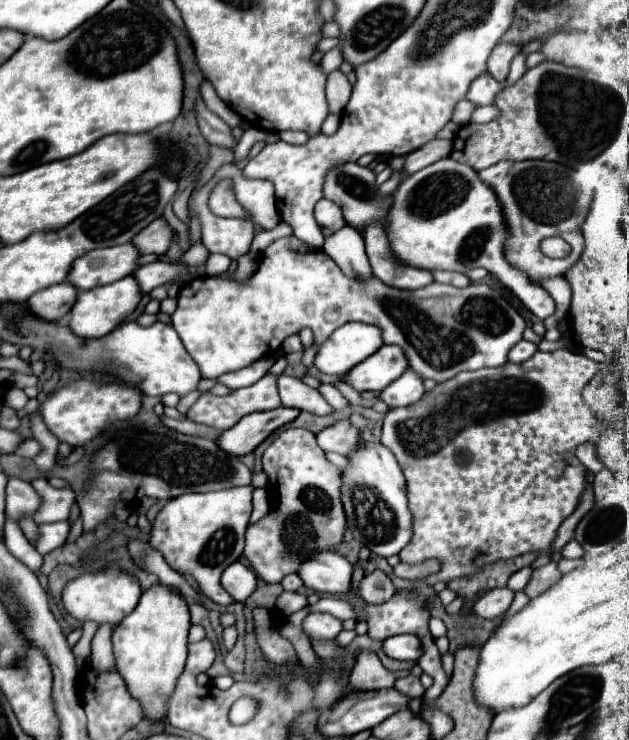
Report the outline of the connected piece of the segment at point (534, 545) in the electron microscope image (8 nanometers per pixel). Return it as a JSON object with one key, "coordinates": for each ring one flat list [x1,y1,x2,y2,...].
{"coordinates":[[555,350,555,352,537,352,533,358,521,364,503,364,497,368,483,368,483,370,473,370,473,372,459,372,457,376,437,384,433,390,425,392,425,396,405,408,393,408,389,414,385,414,383,420,383,434,381,434,381,444,385,444,397,458,405,480,407,480,407,498,409,498,409,508,413,514,413,538,411,542,399,552,403,562,421,562,427,558,439,558,441,560,441,572,435,576,427,578,427,584,435,584,439,580,453,580,461,576,471,576,479,572,485,564,495,562,499,558,513,558,531,550,543,550,549,548,559,524,575,512,575,508,581,502,583,492,589,486,587,474,591,474,575,456,575,448,585,442,599,442,603,438,603,432,607,430,605,422,593,414,593,410,587,406,583,400,583,388,595,378,601,370,605,370,607,364,593,362,585,358,583,354,575,354,569,350]]}

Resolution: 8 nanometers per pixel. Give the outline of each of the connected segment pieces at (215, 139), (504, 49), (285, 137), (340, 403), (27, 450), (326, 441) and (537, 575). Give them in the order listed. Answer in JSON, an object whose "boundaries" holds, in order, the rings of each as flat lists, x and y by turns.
{"boundaries":[[[197,96,197,100,195,100,195,112,197,112,197,126,209,144,227,146,227,148,235,146,231,128,205,106,205,100,201,96]],[[497,44,487,60,487,72,495,74,495,76,503,76,509,74,509,66,515,54,519,54,519,46,509,46,509,44]],[[293,130,279,132,279,138,289,144,305,144,305,140,309,140,309,136,305,132,293,132]],[[321,384,321,388,319,388,319,392,323,394,323,398,327,398,329,400,329,404,335,408,335,410,343,410,343,408,347,408,349,406,349,400,339,392,339,390,335,390,331,384]],[[33,438,23,440,23,442,17,446,17,450,15,450,15,454,17,454,17,456,23,456,23,458,33,458,37,452,39,452,39,444,37,444]],[[341,420,317,434,317,444,325,452,337,452,347,456,349,452,357,450,359,444,359,430,351,426,349,420]],[[551,560,549,564,545,564,545,566,537,568,537,570,533,570,533,576,531,576,529,584,525,586,525,594,527,594,529,598,535,598,535,596,539,596,541,592,545,592,547,588,551,588,559,578,561,578,561,572,559,572,559,568,557,568,557,562]]]}

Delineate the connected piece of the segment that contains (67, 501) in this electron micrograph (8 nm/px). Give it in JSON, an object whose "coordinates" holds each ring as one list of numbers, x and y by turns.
{"coordinates":[[39,478,33,480,31,486,35,492,43,498,43,504,39,512,33,516,35,522,59,522,59,520,69,520,71,506,75,504,75,492,65,486,65,488,53,488,47,480]]}

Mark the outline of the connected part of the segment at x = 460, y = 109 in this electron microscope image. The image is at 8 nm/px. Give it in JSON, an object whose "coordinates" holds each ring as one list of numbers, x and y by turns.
{"coordinates":[[461,100,457,106,455,106,455,112,453,112,453,122,455,124,467,124,471,120,471,114,475,112,477,104,469,102,469,100]]}

